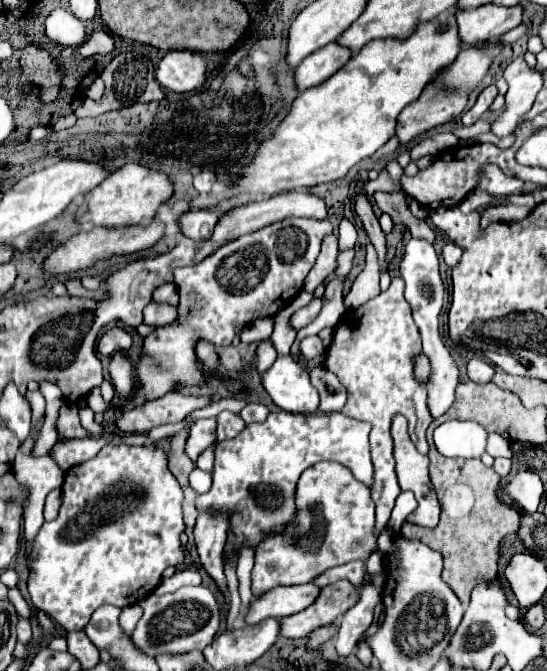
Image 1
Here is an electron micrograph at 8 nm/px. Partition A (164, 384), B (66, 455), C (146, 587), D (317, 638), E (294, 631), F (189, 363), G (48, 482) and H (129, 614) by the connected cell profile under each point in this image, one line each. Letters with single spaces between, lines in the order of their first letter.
A F
B
C
D
E
G
H

